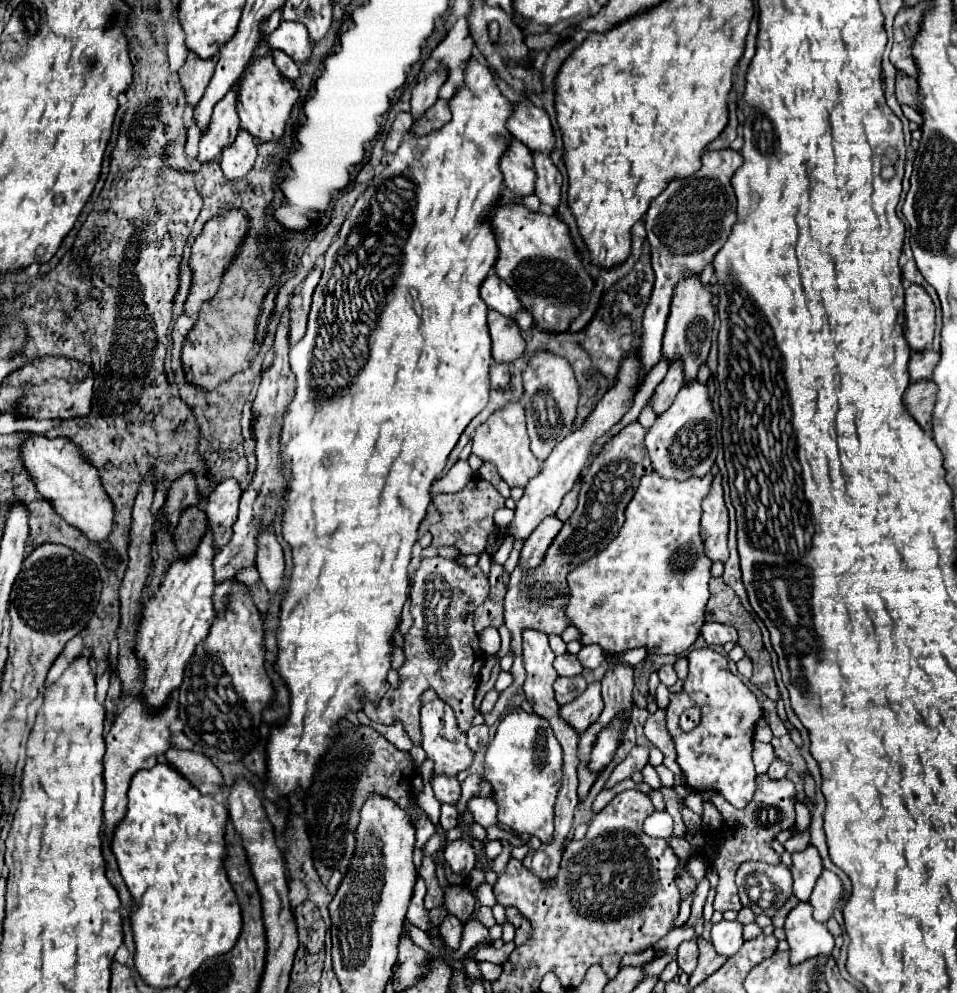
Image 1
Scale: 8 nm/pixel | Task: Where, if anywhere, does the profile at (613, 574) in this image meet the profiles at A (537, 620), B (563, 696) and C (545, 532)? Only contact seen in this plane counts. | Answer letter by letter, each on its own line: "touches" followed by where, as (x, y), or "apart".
A: touches (601, 550)
B: apart
C: apart

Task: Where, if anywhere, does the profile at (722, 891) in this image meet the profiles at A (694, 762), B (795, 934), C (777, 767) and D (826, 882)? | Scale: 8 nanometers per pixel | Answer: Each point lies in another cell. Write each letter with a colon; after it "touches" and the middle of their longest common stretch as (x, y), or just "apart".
A: touches (732, 803)
B: apart
C: touches (773, 778)
D: apart

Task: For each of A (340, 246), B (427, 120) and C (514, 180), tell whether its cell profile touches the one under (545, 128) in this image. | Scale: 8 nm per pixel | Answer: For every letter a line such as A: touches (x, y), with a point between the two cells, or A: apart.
A: touches (507, 120)
B: apart
C: touches (524, 145)

